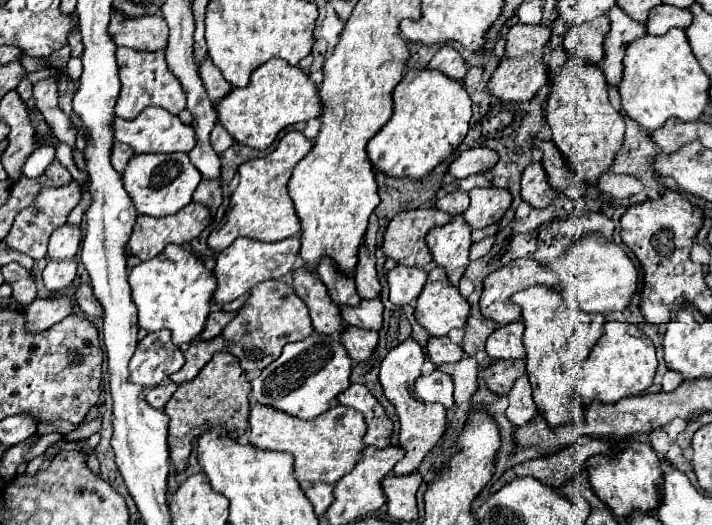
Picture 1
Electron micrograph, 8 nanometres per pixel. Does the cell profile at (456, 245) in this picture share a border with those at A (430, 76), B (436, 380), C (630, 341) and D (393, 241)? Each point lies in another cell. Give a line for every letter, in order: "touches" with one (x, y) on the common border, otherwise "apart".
A: apart
B: apart
C: apart
D: touches (428, 233)

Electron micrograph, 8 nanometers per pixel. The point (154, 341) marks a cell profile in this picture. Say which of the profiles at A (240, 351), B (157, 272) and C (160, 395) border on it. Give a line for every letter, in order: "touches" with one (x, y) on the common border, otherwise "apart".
A: apart
B: touches (169, 331)
C: touches (158, 383)

